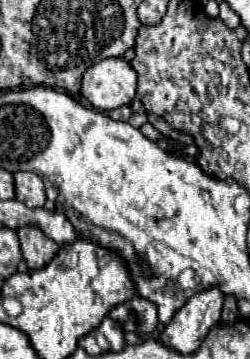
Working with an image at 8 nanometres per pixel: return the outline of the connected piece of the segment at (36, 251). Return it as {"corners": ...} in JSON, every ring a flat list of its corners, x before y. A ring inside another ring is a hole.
{"corners":[[20,228,16,232,18,232,20,244,22,244,24,260,26,260,30,270,44,268,56,256,56,252,60,250,60,246,54,240,46,238,36,228]]}

